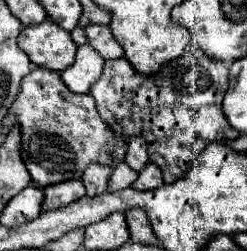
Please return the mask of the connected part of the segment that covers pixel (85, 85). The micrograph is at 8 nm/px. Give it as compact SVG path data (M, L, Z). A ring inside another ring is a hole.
M81 45L77 49L77 59L71 67L61 71L63 83L75 93L87 93L103 75L103 59L101 55L89 45Z

